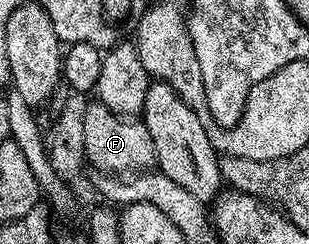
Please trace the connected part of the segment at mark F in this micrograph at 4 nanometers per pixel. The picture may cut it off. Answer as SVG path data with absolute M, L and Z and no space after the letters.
M91 101L85 106L83 141L86 162L96 172L127 175L146 172L156 166L154 137L144 120L120 117L101 102Z

